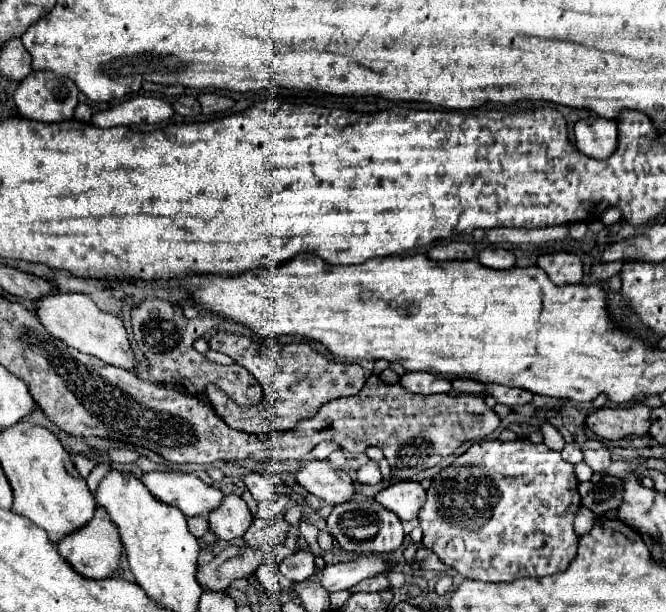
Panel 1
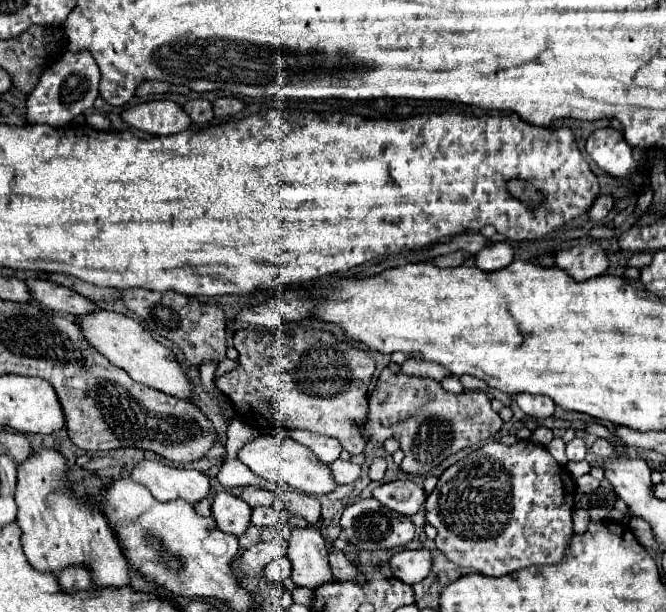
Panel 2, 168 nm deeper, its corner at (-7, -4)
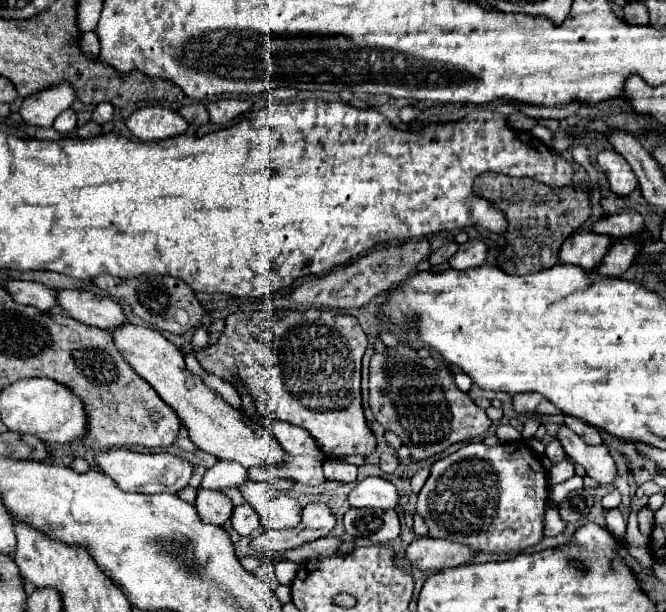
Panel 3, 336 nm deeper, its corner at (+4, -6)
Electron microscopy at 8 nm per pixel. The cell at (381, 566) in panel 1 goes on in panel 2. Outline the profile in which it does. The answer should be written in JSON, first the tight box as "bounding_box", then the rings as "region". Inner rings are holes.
{"bounding_box":[389,549,431,585],"region":[[[417,549],[417,551],[399,551],[393,555],[393,559],[389,561],[389,567],[393,571],[393,577],[415,585],[419,581],[423,581],[429,571],[431,571],[431,553],[427,549]]]}

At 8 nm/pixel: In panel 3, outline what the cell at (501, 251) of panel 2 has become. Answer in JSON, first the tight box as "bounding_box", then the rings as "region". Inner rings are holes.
{"bounding_box":[448,241,486,269],"region":[[[466,241],[458,247],[456,255],[448,261],[452,269],[470,269],[480,267],[486,259],[486,243],[482,241]]]}

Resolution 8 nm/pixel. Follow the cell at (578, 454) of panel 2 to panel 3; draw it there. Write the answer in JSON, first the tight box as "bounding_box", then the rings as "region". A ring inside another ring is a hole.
{"bounding_box":[544,439,566,463],"region":[[[554,439],[552,443],[548,443],[546,445],[546,451],[544,451],[544,455],[552,461],[552,463],[558,463],[558,461],[564,461],[566,459],[566,455],[564,455],[564,449],[560,447],[560,443]]]}

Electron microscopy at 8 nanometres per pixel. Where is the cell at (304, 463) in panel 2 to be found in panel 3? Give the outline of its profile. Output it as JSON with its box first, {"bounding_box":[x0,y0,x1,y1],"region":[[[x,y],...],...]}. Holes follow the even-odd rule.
{"bounding_box":[112,323,284,469],"region":[[[128,323],[112,329],[112,337],[116,339],[116,347],[120,347],[132,369],[136,369],[138,375],[142,375],[154,387],[154,391],[158,391],[158,395],[176,411],[182,425],[188,429],[190,441],[198,449],[216,455],[218,459],[236,461],[246,469],[282,459],[284,449],[276,441],[274,433],[260,423],[254,423],[238,409],[230,407],[216,391],[204,385],[202,377],[190,373],[186,369],[182,351],[160,331]]]}

